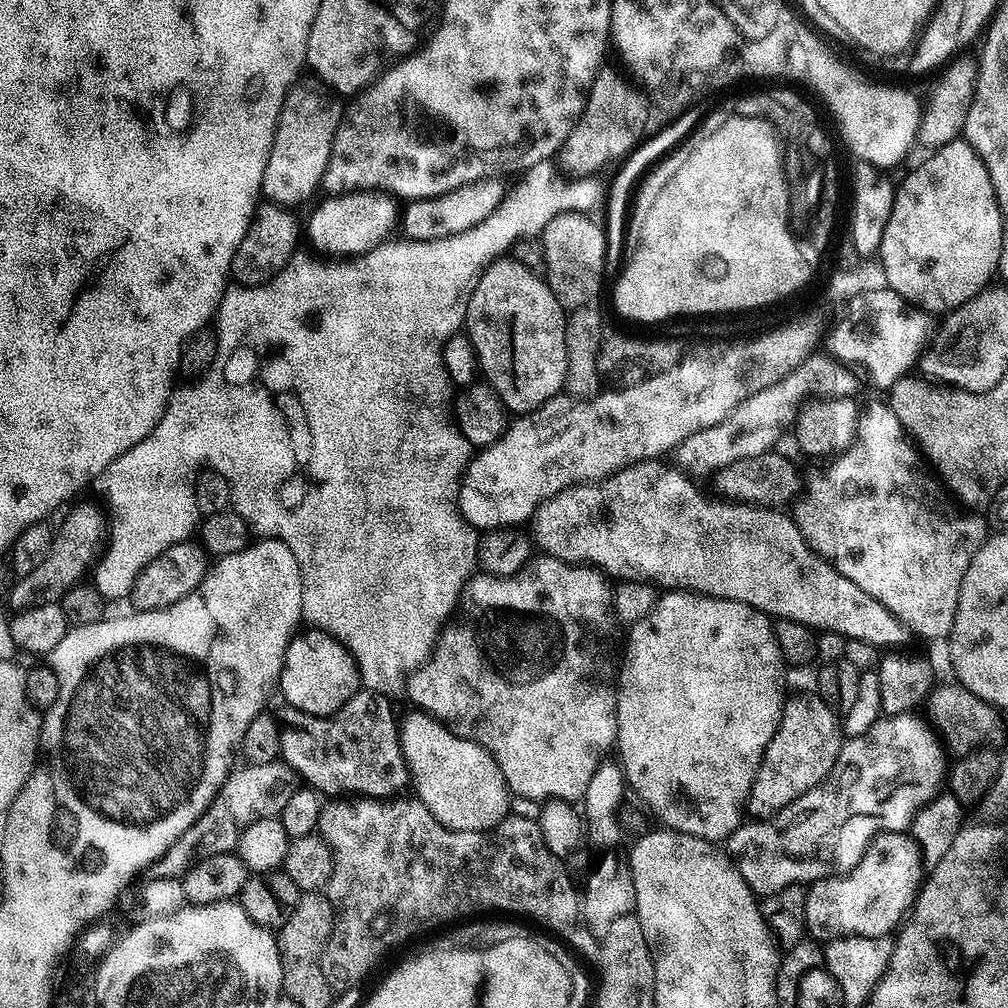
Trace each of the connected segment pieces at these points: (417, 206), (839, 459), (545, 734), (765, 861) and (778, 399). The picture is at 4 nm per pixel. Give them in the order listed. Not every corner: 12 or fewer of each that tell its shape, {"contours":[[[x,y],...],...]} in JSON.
{"contours":[[[499,179],[409,200],[398,216],[405,240],[462,234],[506,195]],[[883,399],[795,501],[806,542],[947,641],[990,535]],[[605,573],[476,574],[407,699],[513,797],[616,743]],[[910,712],[841,743],[830,774],[726,851],[757,897],[858,866],[941,791]],[[811,354],[718,426],[677,444],[693,477],[773,451],[813,398],[855,397],[851,371]]]}

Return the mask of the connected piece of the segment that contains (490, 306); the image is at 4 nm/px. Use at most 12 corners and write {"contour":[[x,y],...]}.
{"contour":[[494,261],[465,303],[481,377],[512,414],[565,391],[566,310]]}

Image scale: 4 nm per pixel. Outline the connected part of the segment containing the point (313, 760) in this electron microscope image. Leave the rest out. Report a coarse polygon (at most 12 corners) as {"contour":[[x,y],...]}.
{"contour":[[393,701],[333,716],[281,707],[280,755],[328,798],[392,798],[410,780]]}

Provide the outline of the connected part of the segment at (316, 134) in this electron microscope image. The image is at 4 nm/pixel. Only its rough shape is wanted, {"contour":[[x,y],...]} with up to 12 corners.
{"contour":[[293,87],[260,187],[289,210],[321,191],[341,113]]}

